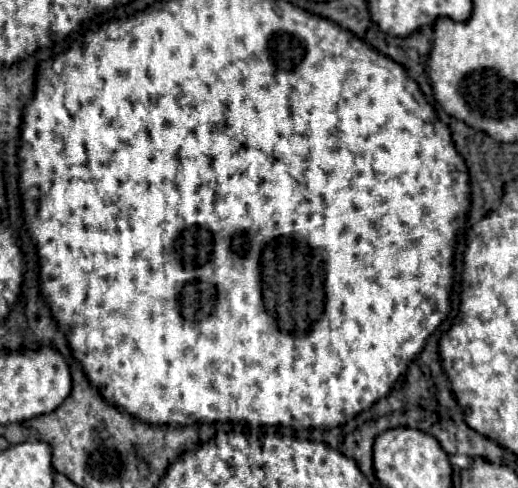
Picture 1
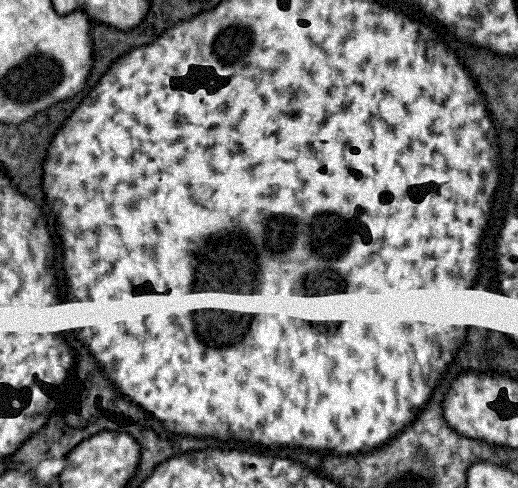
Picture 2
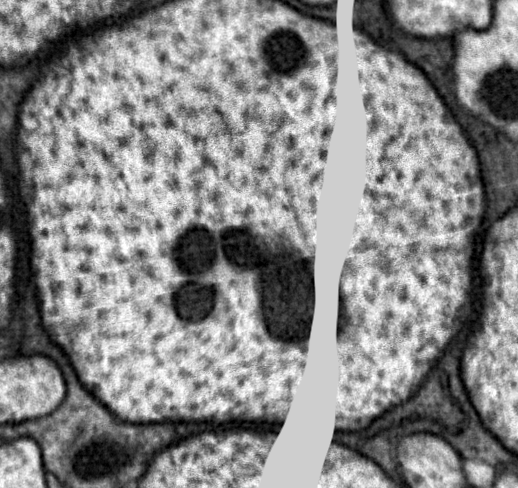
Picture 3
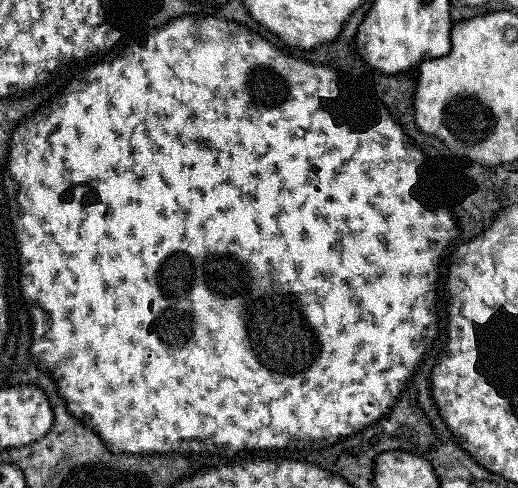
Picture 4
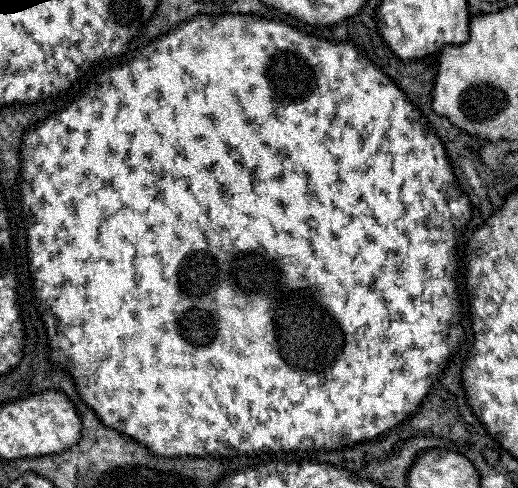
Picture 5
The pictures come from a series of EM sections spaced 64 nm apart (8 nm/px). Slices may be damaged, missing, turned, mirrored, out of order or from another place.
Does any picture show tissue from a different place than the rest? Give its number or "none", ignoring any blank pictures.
none

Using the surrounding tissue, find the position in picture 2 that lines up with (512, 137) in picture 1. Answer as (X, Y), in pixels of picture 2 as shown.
(8, 120)

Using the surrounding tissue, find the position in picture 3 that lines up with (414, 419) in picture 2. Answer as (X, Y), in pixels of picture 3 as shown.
(92, 394)

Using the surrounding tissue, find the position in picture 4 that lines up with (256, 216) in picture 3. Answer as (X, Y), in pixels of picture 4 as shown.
(241, 242)

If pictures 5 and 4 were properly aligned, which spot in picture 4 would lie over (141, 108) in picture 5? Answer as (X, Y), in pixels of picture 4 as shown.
(131, 107)

